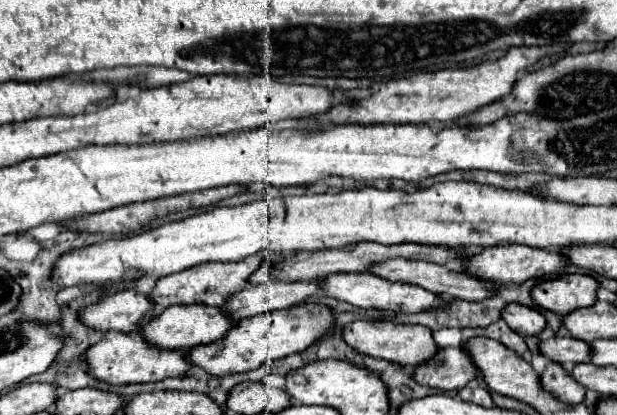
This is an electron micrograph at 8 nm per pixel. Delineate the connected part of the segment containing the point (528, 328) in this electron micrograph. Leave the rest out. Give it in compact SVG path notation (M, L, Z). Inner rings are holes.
M510 303L502 311L502 319L506 319L508 327L512 327L522 337L532 337L532 335L536 337L546 327L546 319L544 319L544 315L540 311L518 305L518 303Z

